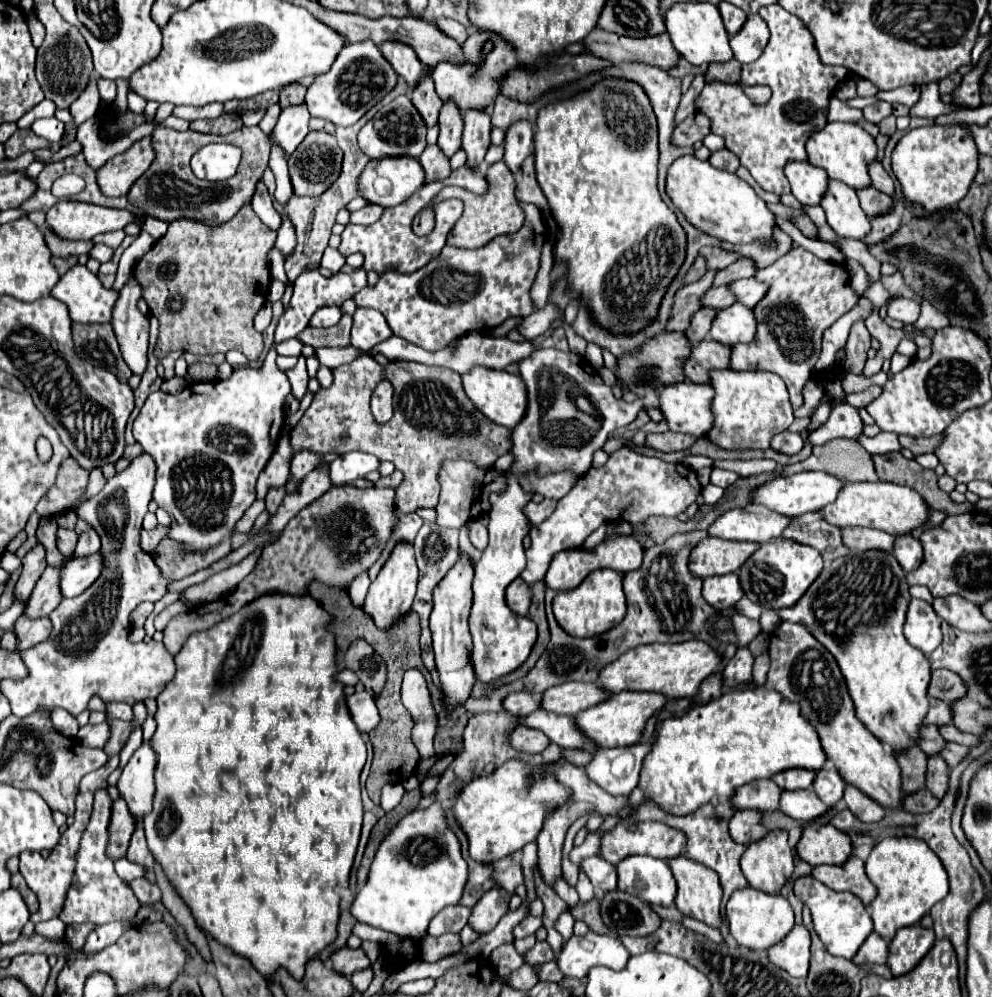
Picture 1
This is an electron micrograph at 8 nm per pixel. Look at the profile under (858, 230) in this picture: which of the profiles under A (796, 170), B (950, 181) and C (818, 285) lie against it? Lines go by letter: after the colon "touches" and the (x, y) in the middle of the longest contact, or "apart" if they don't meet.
A: touches (825, 192)
B: apart
C: apart

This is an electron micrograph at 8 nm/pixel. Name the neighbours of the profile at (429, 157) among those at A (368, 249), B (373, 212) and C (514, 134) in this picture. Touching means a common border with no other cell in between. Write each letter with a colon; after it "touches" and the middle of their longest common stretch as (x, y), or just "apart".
A: touches (433, 180)
B: apart
C: apart

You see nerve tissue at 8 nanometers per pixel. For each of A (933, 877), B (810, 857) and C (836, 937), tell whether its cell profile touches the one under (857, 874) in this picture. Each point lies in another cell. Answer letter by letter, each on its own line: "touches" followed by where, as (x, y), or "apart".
A: touches (871, 882)
B: touches (833, 864)
C: touches (838, 891)

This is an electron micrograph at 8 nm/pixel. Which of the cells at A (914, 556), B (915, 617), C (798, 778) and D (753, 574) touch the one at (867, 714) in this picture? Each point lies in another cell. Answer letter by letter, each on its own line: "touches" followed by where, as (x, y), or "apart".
A: touches (898, 563)
B: touches (905, 635)
C: apart
D: touches (804, 592)

